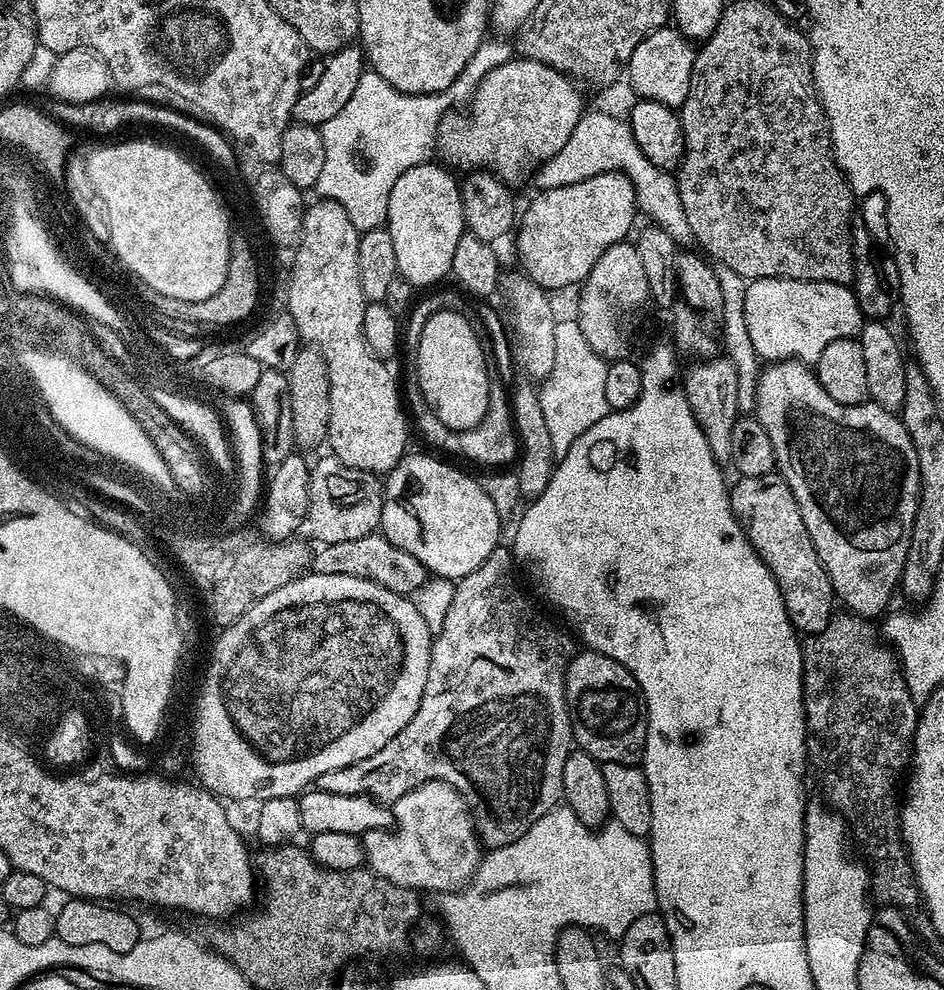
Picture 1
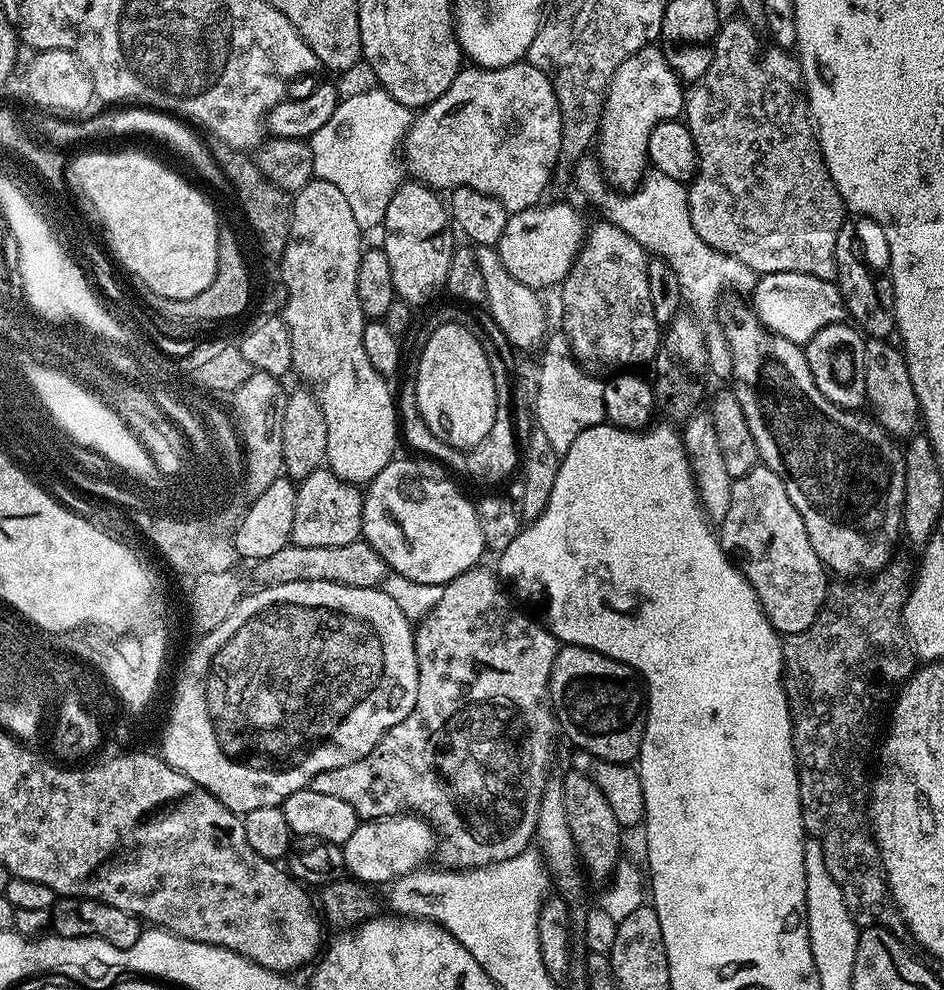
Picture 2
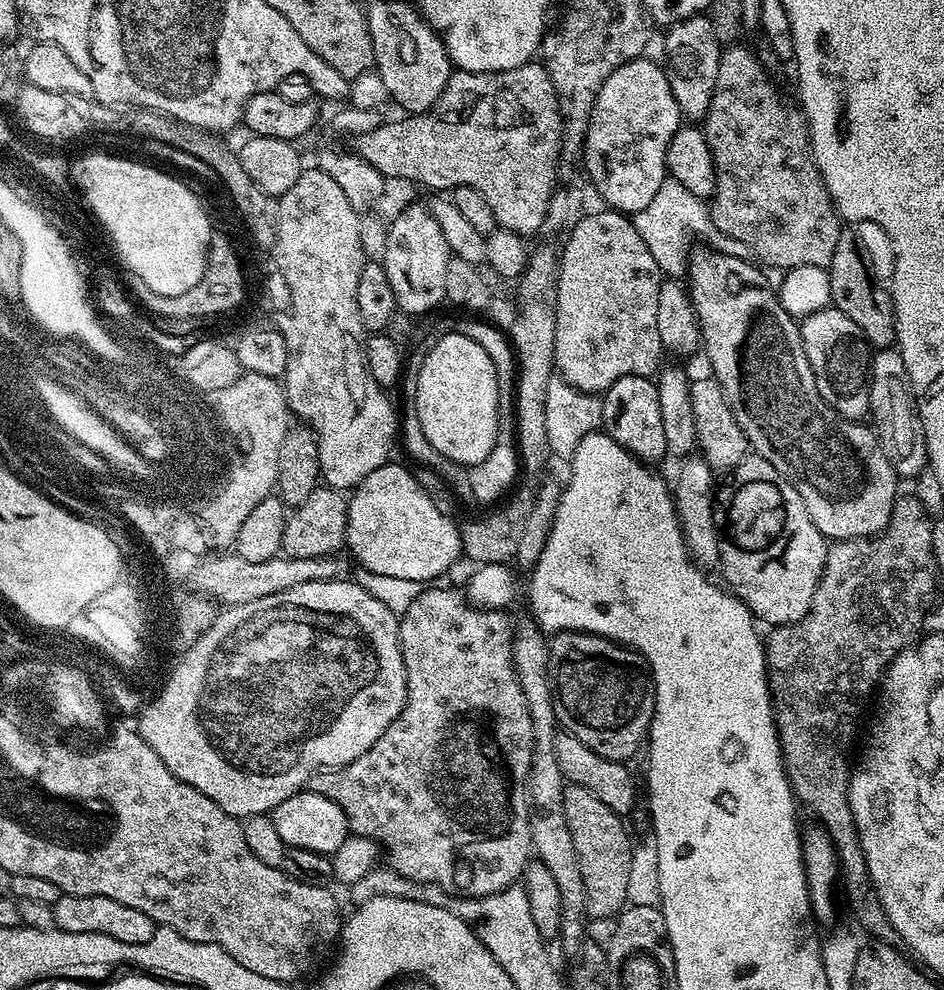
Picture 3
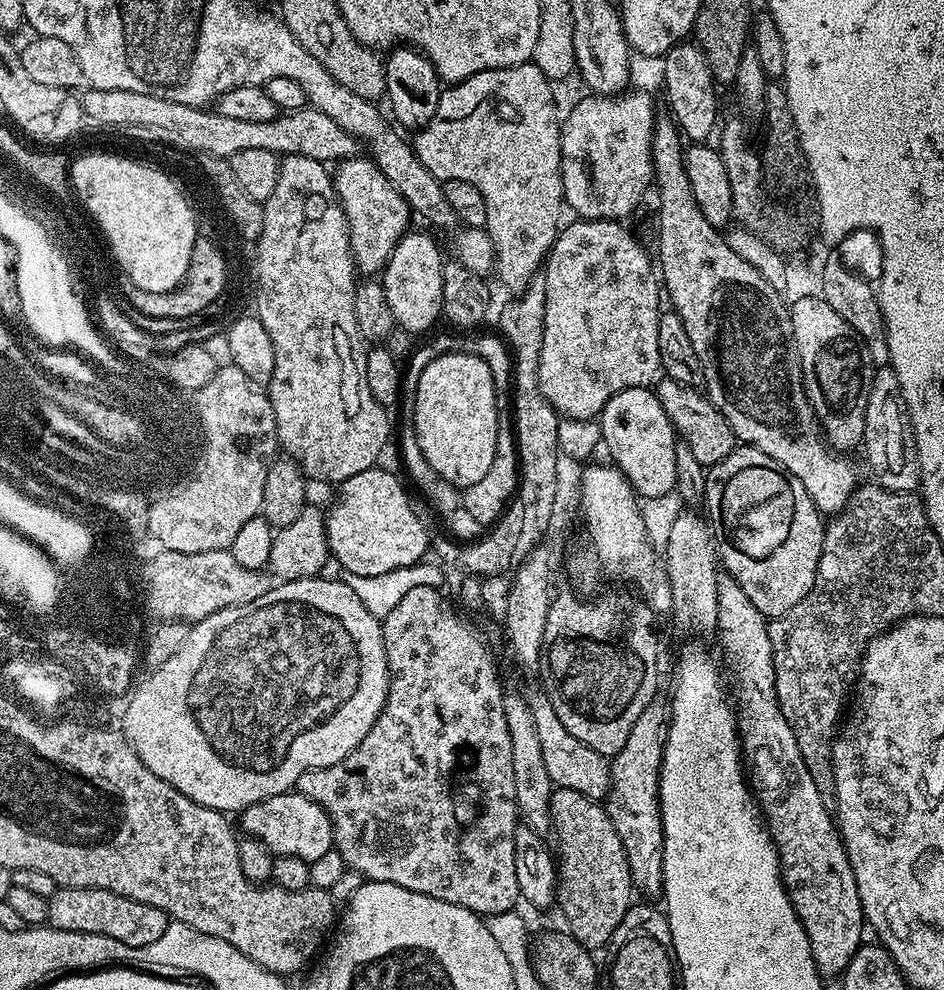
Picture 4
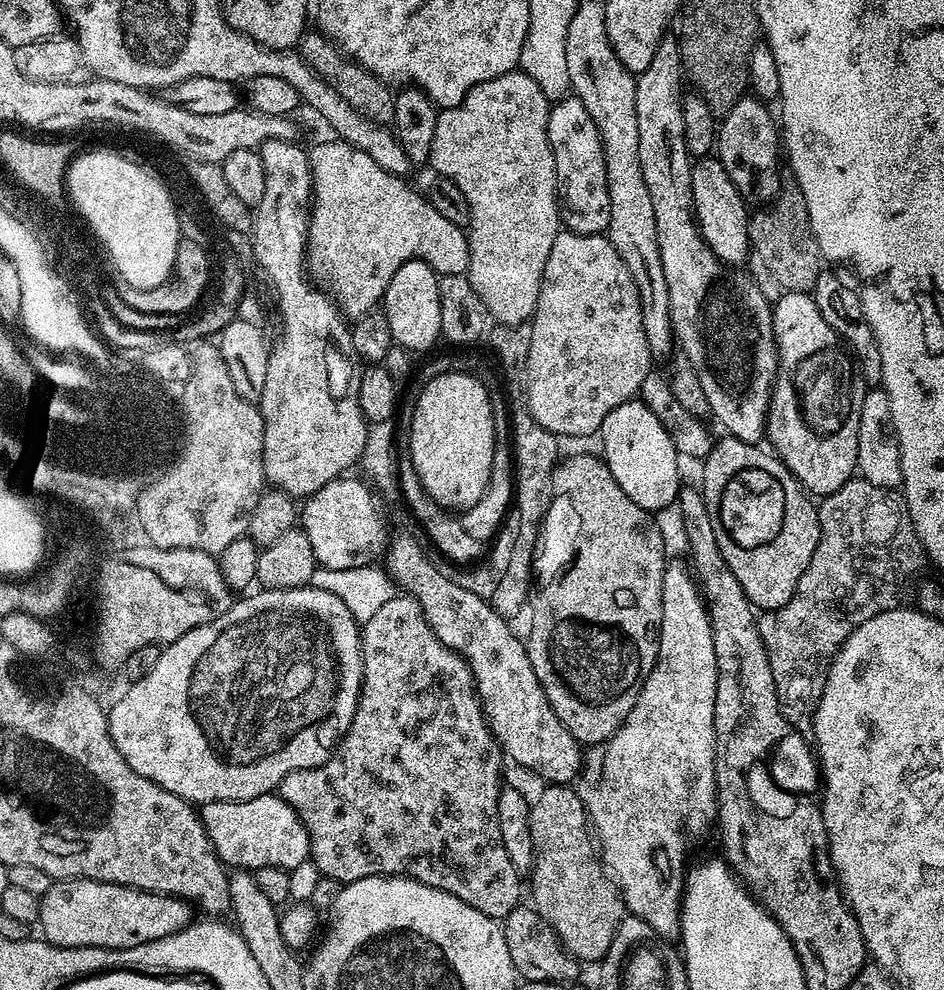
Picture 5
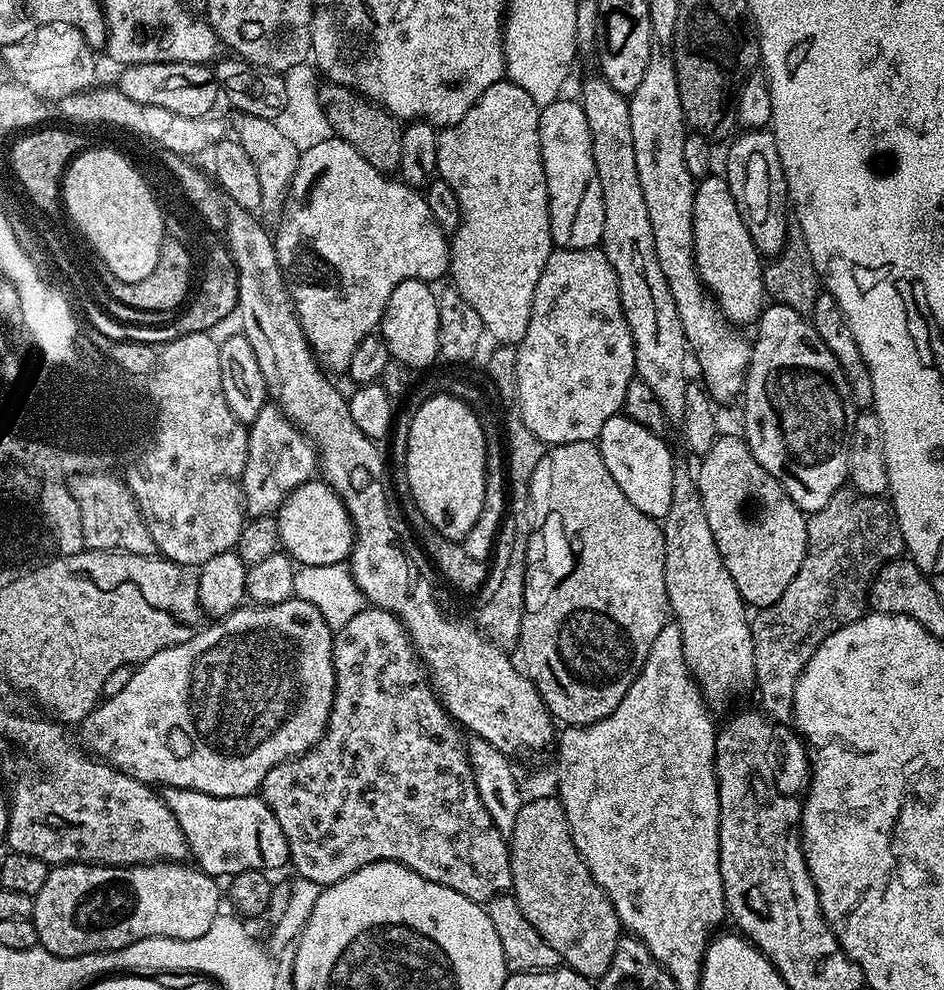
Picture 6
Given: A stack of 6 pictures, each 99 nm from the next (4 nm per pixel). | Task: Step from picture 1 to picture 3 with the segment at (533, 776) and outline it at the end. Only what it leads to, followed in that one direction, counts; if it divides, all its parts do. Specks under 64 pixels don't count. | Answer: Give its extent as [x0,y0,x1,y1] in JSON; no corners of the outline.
[306,587,532,898]

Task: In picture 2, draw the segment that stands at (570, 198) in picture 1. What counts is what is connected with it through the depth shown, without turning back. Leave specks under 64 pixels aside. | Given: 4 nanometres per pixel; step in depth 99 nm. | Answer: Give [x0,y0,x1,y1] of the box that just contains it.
[498,204,584,290]

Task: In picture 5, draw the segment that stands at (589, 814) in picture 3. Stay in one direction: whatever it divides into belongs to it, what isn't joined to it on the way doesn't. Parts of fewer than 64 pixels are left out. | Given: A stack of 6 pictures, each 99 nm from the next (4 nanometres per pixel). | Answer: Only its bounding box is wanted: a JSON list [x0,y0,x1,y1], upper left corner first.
[530,784,624,962]

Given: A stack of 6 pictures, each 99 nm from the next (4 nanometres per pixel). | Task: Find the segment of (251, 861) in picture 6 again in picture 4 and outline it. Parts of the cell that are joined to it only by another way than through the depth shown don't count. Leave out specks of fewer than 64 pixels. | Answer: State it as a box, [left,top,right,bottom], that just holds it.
[238,790,334,862]

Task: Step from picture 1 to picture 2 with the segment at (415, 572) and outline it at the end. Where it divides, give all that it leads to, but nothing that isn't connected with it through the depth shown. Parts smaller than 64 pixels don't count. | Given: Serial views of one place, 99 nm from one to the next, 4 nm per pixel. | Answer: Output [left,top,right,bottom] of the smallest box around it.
[255,539,390,588]

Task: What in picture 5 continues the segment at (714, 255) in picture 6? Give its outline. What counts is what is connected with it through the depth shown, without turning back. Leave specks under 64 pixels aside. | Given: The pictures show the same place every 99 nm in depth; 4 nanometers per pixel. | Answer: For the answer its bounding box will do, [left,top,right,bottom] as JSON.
[692,154,750,266]

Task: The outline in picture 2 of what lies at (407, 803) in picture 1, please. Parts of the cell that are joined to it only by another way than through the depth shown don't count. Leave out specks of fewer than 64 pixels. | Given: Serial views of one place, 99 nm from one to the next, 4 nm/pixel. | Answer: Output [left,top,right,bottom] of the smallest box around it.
[342,814,438,886]

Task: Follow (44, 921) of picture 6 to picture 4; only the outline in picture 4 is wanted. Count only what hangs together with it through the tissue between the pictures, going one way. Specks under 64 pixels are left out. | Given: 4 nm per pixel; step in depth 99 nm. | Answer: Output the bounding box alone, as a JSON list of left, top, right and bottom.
[48,887,170,948]

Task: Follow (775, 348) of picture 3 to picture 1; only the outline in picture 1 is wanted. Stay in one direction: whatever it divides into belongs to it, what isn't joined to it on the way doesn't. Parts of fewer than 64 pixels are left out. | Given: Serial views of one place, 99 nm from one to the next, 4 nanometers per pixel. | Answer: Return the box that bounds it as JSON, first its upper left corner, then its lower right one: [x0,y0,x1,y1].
[754,360,920,618]

